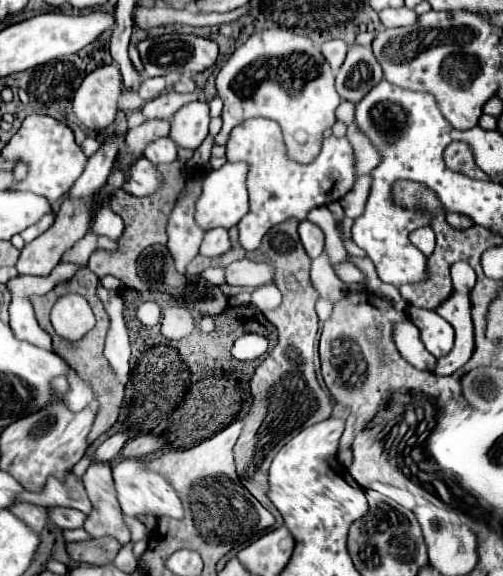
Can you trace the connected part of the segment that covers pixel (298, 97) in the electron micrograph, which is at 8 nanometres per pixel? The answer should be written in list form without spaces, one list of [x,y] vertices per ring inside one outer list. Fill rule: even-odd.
[[[285,29],[255,33],[233,51],[215,79],[217,97],[223,101],[223,127],[213,137],[213,145],[225,145],[229,133],[239,123],[265,117],[279,123],[287,157],[311,163],[321,149],[323,131],[333,127],[335,109],[341,103],[335,91],[335,73],[311,39]]]

